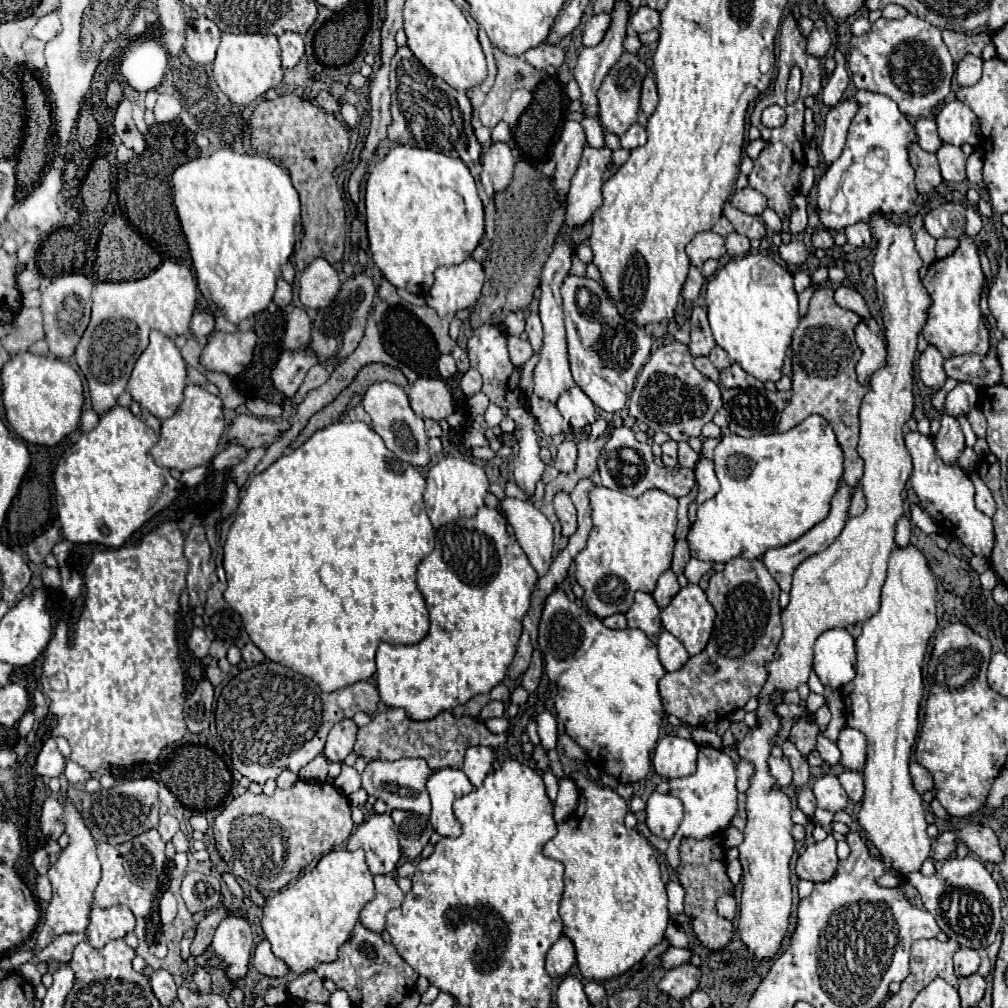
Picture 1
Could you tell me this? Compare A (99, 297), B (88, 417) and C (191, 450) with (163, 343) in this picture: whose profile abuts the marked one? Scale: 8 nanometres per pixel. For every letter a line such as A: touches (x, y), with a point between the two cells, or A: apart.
A: touches (134, 365)
B: apart
C: touches (179, 404)

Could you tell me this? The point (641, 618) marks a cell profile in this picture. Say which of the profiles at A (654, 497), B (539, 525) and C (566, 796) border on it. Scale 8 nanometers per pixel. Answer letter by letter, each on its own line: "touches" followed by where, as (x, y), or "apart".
A: touches (633, 598)
B: apart
C: apart

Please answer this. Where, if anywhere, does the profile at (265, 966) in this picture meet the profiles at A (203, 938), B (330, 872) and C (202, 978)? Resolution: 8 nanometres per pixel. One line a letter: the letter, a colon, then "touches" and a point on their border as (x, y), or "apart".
A: apart
B: touches (277, 956)
C: apart

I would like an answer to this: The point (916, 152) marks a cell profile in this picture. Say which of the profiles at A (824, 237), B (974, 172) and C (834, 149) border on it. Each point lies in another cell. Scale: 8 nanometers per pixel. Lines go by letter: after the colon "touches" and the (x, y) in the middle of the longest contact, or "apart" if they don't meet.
A: apart
B: apart
C: apart

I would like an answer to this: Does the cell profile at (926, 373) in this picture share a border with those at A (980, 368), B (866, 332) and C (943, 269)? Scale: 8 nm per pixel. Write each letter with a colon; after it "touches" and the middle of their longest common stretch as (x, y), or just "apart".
A: touches (943, 369)
B: apart
C: touches (938, 350)

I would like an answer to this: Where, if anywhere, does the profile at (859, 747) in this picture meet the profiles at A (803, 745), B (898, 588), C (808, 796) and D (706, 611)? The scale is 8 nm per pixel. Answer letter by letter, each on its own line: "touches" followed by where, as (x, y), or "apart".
A: apart
B: touches (866, 742)
C: apart
D: apart

